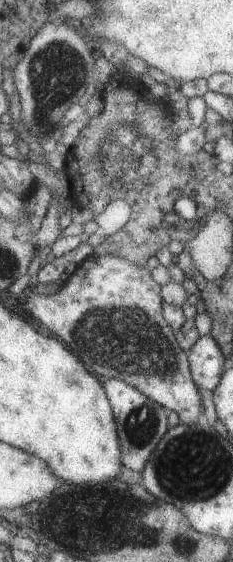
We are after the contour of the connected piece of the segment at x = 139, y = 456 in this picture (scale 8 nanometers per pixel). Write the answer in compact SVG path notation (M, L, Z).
M98 377L104 386L105 395L109 399L113 416L116 420L117 436L119 438L121 458L120 462L126 468L140 472L146 459L150 456L156 443L166 430L166 416L168 411L159 404L140 394L135 388L118 379Z

